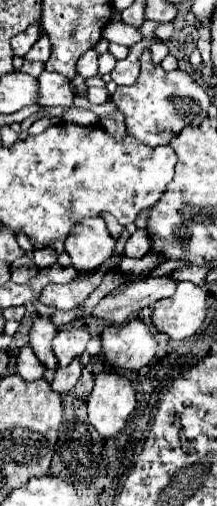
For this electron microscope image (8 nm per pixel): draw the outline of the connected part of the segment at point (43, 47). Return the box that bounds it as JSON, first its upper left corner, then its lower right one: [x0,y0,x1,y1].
[25,33,51,61]

